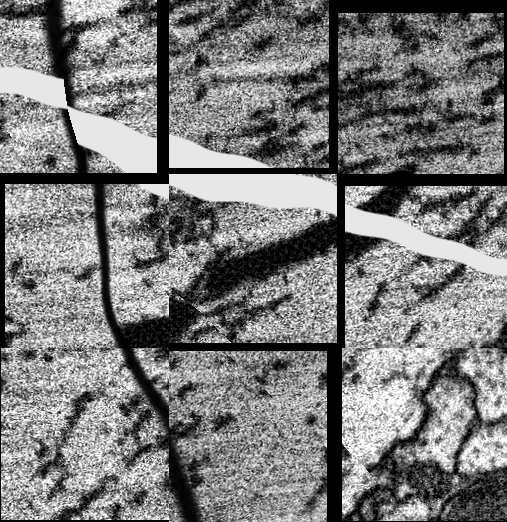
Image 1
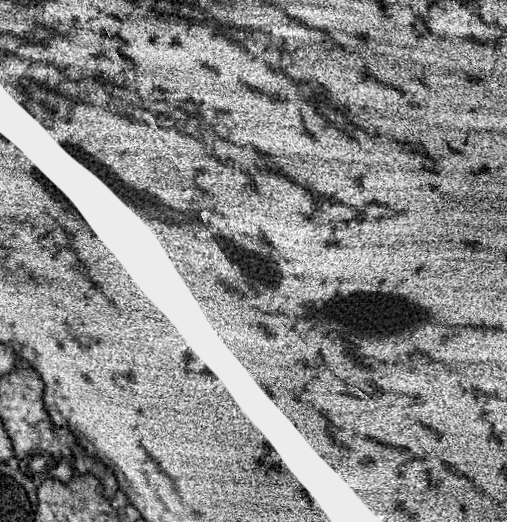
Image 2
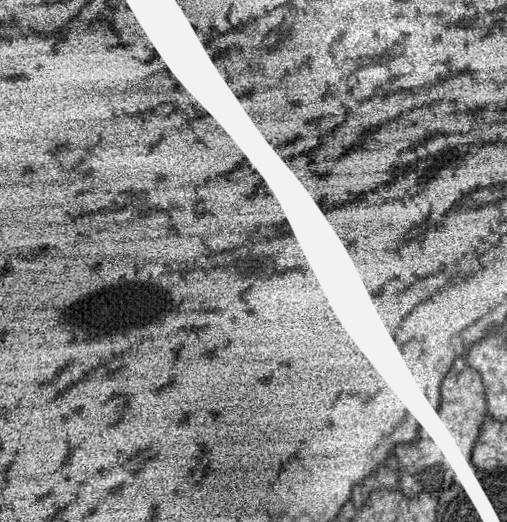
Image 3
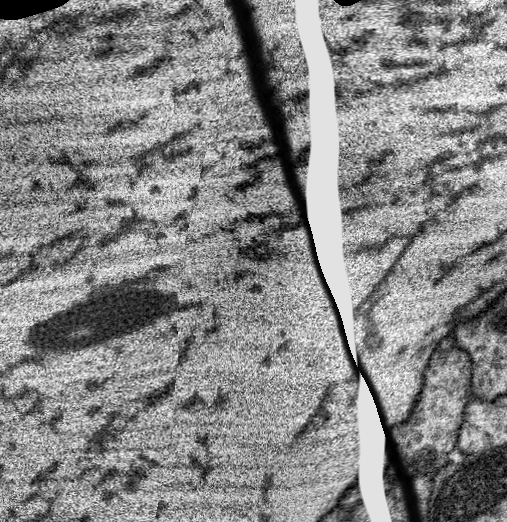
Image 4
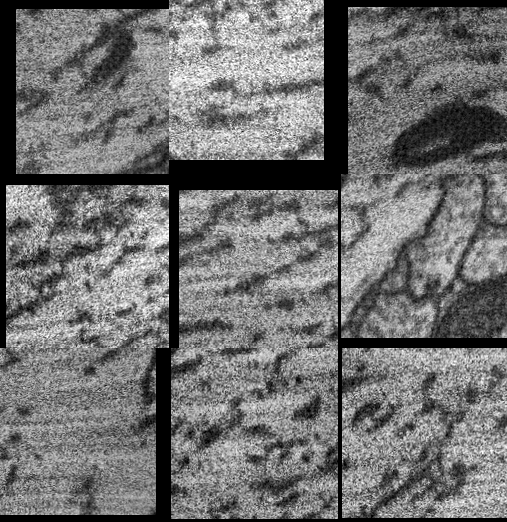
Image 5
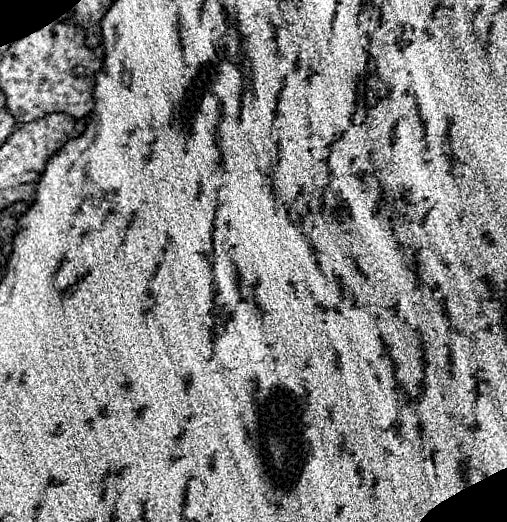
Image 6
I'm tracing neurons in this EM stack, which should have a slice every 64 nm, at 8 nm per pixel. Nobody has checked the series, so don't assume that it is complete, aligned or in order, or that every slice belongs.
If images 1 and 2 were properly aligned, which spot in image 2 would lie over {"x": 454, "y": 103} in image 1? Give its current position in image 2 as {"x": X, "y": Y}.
{"x": 42, "y": 82}

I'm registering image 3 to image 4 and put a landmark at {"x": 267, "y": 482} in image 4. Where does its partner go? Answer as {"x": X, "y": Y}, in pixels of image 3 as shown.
{"x": 270, "y": 488}

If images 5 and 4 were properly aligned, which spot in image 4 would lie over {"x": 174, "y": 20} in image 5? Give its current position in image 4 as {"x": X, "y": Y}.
{"x": 183, "y": 219}

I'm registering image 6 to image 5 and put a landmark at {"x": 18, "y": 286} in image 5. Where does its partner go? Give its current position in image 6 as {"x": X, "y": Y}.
{"x": 364, "y": 95}

